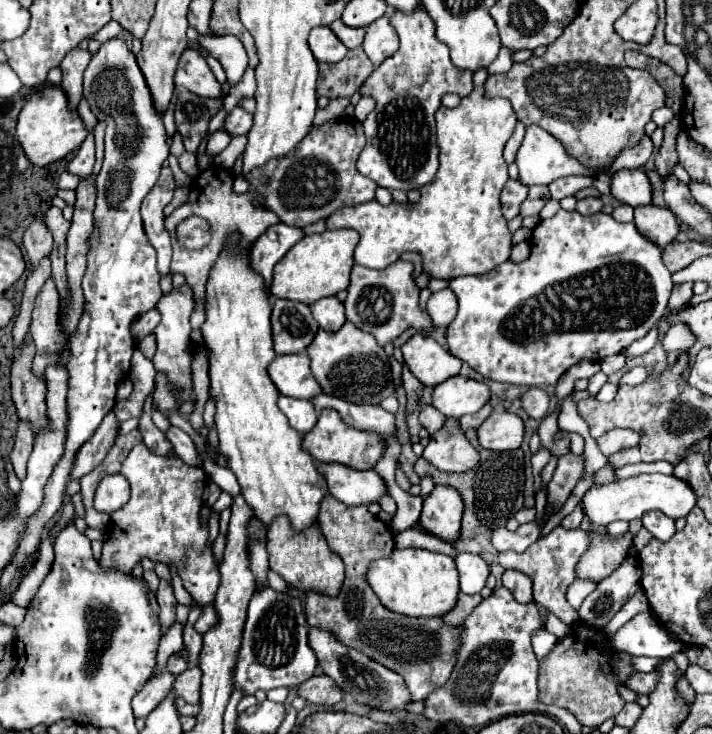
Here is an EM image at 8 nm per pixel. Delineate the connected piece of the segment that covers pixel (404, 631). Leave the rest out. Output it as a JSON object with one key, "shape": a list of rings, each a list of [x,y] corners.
{"shape":[[[326,494],[320,506],[318,522],[328,544],[344,560],[346,578],[338,596],[326,596],[312,590],[306,592],[308,624],[334,632],[336,638],[342,638],[346,646],[374,654],[370,656],[372,660],[388,666],[406,680],[412,702],[424,700],[436,686],[448,680],[448,674],[456,664],[460,628],[446,626],[442,618],[408,618],[390,612],[380,604],[376,594],[368,590],[368,564],[388,554],[392,544],[392,530],[386,522],[372,516],[366,506],[346,506]]]}

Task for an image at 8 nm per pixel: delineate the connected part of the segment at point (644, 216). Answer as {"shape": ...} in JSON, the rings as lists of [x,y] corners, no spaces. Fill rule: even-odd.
{"shape":[[[654,204],[634,208],[634,224],[642,236],[664,248],[672,244],[680,232],[680,222],[668,208],[658,208]]]}

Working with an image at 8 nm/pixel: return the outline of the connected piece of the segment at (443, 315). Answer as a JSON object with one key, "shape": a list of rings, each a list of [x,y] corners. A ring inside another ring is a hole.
{"shape":[[[444,288],[440,292],[434,292],[428,298],[426,312],[428,312],[432,324],[446,328],[454,320],[454,316],[456,316],[456,298],[454,298],[452,290]]]}

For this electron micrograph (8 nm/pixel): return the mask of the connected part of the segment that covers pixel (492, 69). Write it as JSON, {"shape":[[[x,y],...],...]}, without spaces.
{"shape":[[[500,50],[498,58],[488,66],[488,74],[498,74],[498,72],[508,72],[512,66],[512,50]]]}

